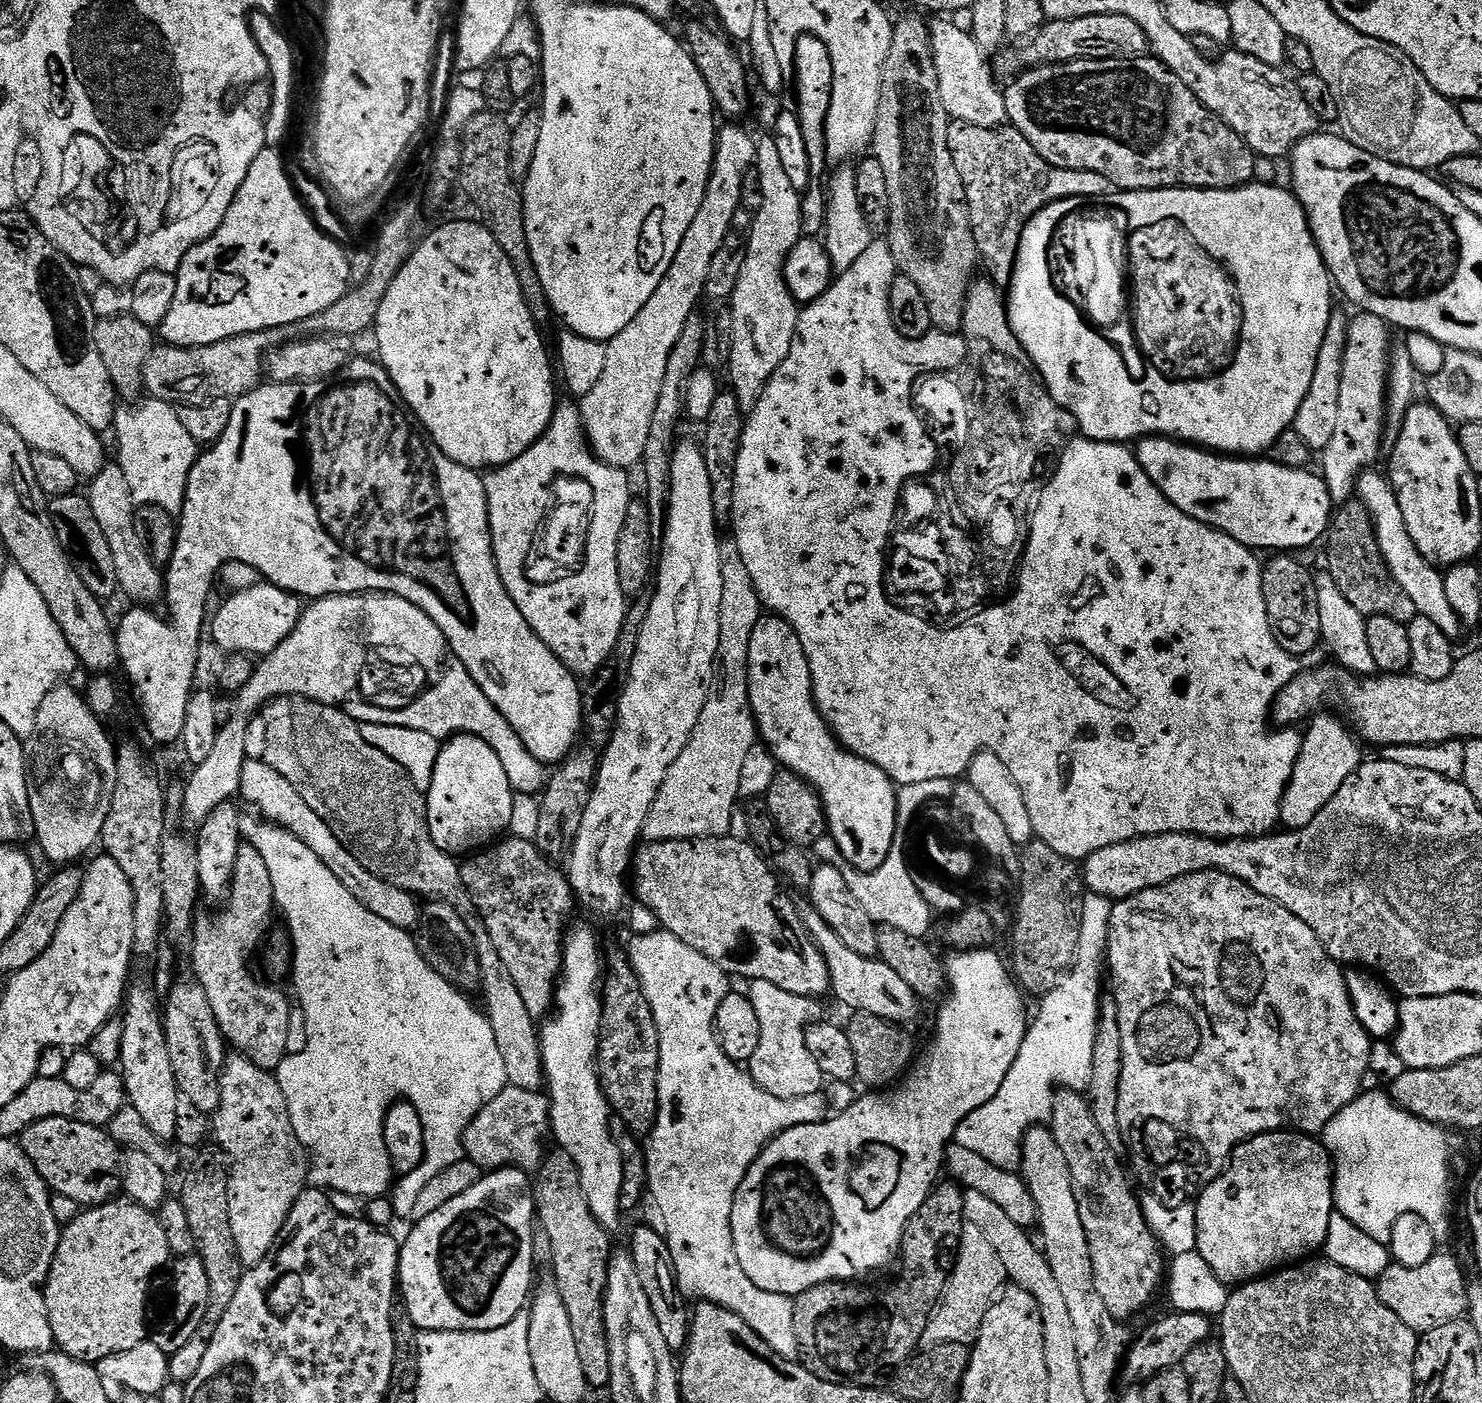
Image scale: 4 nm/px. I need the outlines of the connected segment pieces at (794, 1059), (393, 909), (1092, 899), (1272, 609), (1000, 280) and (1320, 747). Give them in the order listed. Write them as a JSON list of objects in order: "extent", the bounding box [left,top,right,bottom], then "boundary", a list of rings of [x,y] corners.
[{"extent":[746,980,826,1100],"boundary":[[[765,980],[751,981],[749,988],[752,989],[747,989],[748,1001],[754,1010],[758,1010],[760,1042],[754,1058],[748,1061],[746,1068],[757,1088],[783,1100],[821,1095],[820,1087],[826,1084],[826,1077],[822,1070],[818,1070],[818,1062],[814,1062],[810,1050],[806,1050],[804,1033],[808,1025],[821,1019],[821,1001],[811,996],[790,994],[790,990],[782,990],[782,986],[774,986],[774,982]]]},{"extent":[238,760,422,930],"boundary":[[[245,760],[238,796],[250,807],[257,808],[252,810],[259,813],[265,821],[278,828],[285,828],[290,834],[306,842],[306,846],[310,846],[310,850],[314,850],[314,854],[318,854],[318,858],[326,862],[326,870],[330,870],[330,874],[334,874],[334,878],[338,878],[338,882],[342,882],[342,886],[346,886],[346,890],[350,890],[350,894],[354,894],[354,898],[358,898],[358,902],[362,902],[362,906],[366,906],[370,914],[378,914],[378,918],[390,922],[390,926],[405,930],[415,929],[419,925],[422,919],[421,901],[411,892],[390,882],[382,882],[382,878],[370,874],[370,870],[366,870],[366,866],[362,866],[362,862],[358,862],[358,858],[354,858],[347,846],[332,833],[330,826],[326,826],[326,822],[322,822],[322,818],[318,818],[318,814],[310,810],[306,798],[298,794],[296,787],[286,778],[282,778],[282,774],[275,772],[266,761]]]},{"extent":[955,895,1113,1172],"boundary":[[[1085,895],[1084,905],[1082,906],[1082,926],[1078,934],[1078,946],[1076,947],[1076,958],[1071,968],[1068,969],[1066,975],[1061,979],[1059,984],[1054,986],[1054,990],[1050,990],[1050,994],[1046,994],[1040,1001],[1040,1009],[1034,1012],[1034,1019],[1031,1021],[1026,1038],[1022,1042],[1022,1050],[1018,1050],[1018,1058],[1014,1062],[1014,1066],[1010,1066],[1010,1074],[1006,1074],[1006,1082],[1002,1082],[1002,1086],[998,1090],[998,1094],[994,1094],[994,1098],[990,1098],[990,1102],[986,1102],[986,1106],[978,1106],[978,1110],[974,1110],[974,1114],[967,1116],[960,1123],[956,1135],[955,1143],[966,1146],[966,1150],[974,1150],[974,1154],[979,1154],[981,1158],[986,1158],[986,1162],[994,1162],[994,1166],[998,1166],[1007,1172],[1017,1171],[1020,1167],[1020,1148],[1024,1144],[1024,1136],[1028,1129],[1033,1126],[1040,1126],[1045,1123],[1052,1115],[1054,1107],[1054,1091],[1052,1087],[1055,1084],[1061,1084],[1059,1087],[1064,1090],[1084,1090],[1087,1089],[1088,1079],[1090,1078],[1090,1070],[1094,1066],[1094,1042],[1098,1034],[1098,1022],[1100,1021],[1100,1002],[1102,999],[1102,991],[1100,992],[1100,979],[1106,976],[1106,957],[1108,954],[1108,935],[1110,934],[1110,914],[1112,913],[1113,901],[1107,896]]]},{"extent":[1262,554,1322,658],"boundary":[[[1276,554],[1273,560],[1264,560],[1262,564],[1262,594],[1266,598],[1266,614],[1270,618],[1270,630],[1291,656],[1303,658],[1322,641],[1321,615],[1319,614],[1318,590],[1315,588],[1316,577],[1313,570],[1307,568],[1292,554]]]},{"extent":[948,122,1113,290],"boundary":[[[952,122],[948,125],[948,145],[964,183],[970,226],[983,275],[1001,290],[1012,286],[1020,239],[1033,216],[1059,200],[1087,200],[1113,191],[1111,182],[1102,178],[1102,174],[1050,166],[1022,133],[1011,126],[983,128]]]},{"extent":[1280,715,1362,830],"boundary":[[[1320,715],[1311,717],[1307,725],[1308,733],[1306,731],[1303,733],[1300,757],[1280,803],[1280,824],[1288,830],[1310,826],[1310,822],[1318,818],[1318,810],[1322,810],[1330,802],[1330,798],[1334,798],[1338,790],[1342,790],[1342,782],[1353,776],[1362,763],[1362,755],[1360,756],[1362,744],[1355,731],[1339,715],[1338,717]]]}]

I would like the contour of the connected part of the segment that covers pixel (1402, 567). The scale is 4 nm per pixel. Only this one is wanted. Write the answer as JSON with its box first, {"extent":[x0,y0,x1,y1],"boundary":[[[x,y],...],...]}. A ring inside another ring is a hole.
{"extent":[1355,470,1462,638],"boundary":[[[1368,470],[1363,473],[1356,484],[1355,495],[1372,515],[1378,546],[1382,550],[1384,561],[1392,577],[1402,586],[1402,590],[1410,594],[1410,600],[1414,602],[1417,613],[1430,618],[1449,638],[1456,638],[1462,631],[1462,625],[1454,606],[1450,606],[1450,601],[1446,599],[1446,586],[1441,569],[1431,564],[1420,553],[1418,546],[1414,546],[1414,538],[1410,538],[1410,530],[1406,530],[1406,518],[1402,518],[1402,506],[1398,506],[1398,494],[1391,479],[1385,473],[1383,476],[1376,471]]]}

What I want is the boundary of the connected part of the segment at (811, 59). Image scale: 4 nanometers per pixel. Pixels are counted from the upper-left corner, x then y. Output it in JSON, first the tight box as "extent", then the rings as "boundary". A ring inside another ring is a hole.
{"extent":[793,36,833,186],"boundary":[[[803,36],[798,40],[795,47],[795,66],[793,68],[796,76],[796,113],[800,122],[800,129],[806,144],[808,162],[811,174],[811,185],[817,186],[822,176],[829,167],[828,147],[825,142],[825,124],[829,116],[830,98],[833,94],[833,62],[830,60],[829,51],[820,39],[813,36]]]}

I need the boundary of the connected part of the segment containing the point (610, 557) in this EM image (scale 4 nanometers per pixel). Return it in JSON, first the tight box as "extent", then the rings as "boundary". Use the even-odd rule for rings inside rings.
{"extent":[484,403,630,678],"boundary":[[[557,403],[552,424],[544,431],[542,438],[534,442],[527,459],[521,458],[504,465],[502,472],[505,476],[501,484],[499,471],[492,470],[484,476],[490,530],[498,541],[496,563],[500,565],[500,577],[508,587],[510,598],[514,598],[514,606],[522,610],[522,618],[530,622],[534,634],[538,634],[538,638],[542,638],[542,642],[546,642],[546,646],[550,646],[550,650],[577,677],[588,678],[611,658],[624,629],[626,597],[616,575],[618,538],[622,534],[622,522],[626,522],[630,503],[629,473],[625,469],[603,464],[592,451],[588,436],[584,433],[584,424],[580,420],[580,409],[575,403]],[[527,459],[533,460],[533,464],[527,464]],[[560,472],[576,474],[584,480],[562,484],[582,484],[586,486],[584,492],[594,488],[598,496],[598,525],[592,530],[589,565],[583,575],[569,580],[568,586],[534,586],[524,580],[521,564],[528,550],[532,530],[537,520],[540,520],[544,505],[548,505],[548,497],[554,490],[554,474]],[[524,475],[528,475],[525,480],[520,477]]]}

